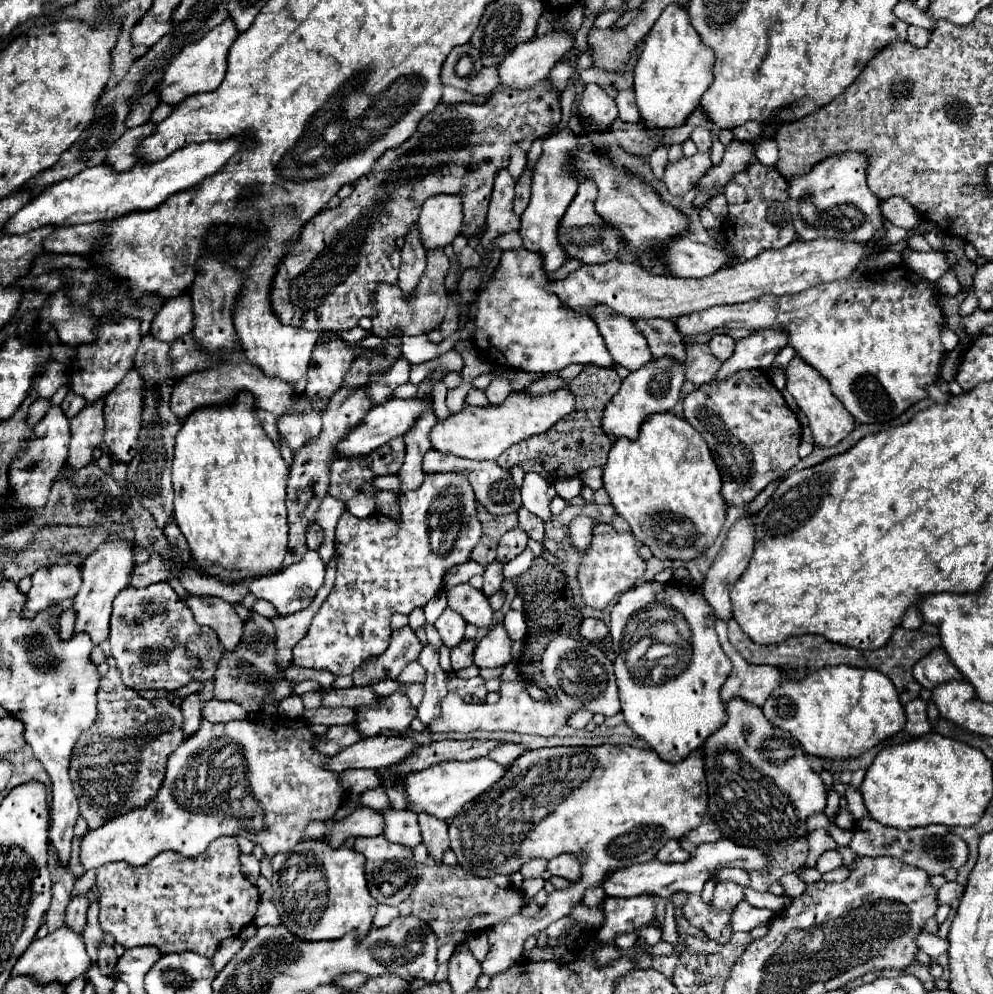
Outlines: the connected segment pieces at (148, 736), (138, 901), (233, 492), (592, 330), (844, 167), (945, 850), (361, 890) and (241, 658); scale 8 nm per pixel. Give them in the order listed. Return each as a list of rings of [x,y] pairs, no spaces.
[[[109,668],[101,678],[97,702],[97,720],[75,742],[69,764],[69,778],[79,800],[79,814],[89,830],[103,826],[119,814],[145,808],[163,784],[167,758],[183,742],[181,708],[167,698],[155,698],[147,700],[147,710],[139,710],[139,716],[133,716],[131,690],[123,683],[117,668]]]
[[[233,836],[217,838],[205,854],[199,854],[197,858],[181,858],[181,854],[165,852],[157,854],[153,862],[147,862],[145,866],[133,866],[127,862],[105,864],[97,868],[97,890],[101,930],[113,934],[123,948],[155,946],[161,954],[195,952],[205,958],[213,958],[225,938],[237,936],[243,926],[251,924],[259,904],[257,888],[241,874],[239,844]]]
[[[245,394],[245,398],[237,398],[237,402],[233,402],[233,406],[209,406],[209,408],[201,408],[195,410],[181,426],[181,430],[177,432],[177,444],[175,444],[175,456],[173,456],[173,490],[175,490],[175,522],[181,528],[187,544],[189,544],[189,552],[193,560],[207,560],[213,568],[197,568],[201,574],[205,576],[215,576],[221,582],[241,582],[241,580],[249,580],[249,578],[259,578],[259,576],[267,576],[267,574],[275,574],[281,570],[281,562],[283,556],[287,552],[287,542],[289,542],[289,526],[287,526],[287,508],[285,508],[285,482],[287,482],[289,470],[287,464],[281,458],[279,448],[267,438],[267,434],[263,432],[263,428],[257,422],[257,412],[253,410],[253,402],[249,402],[249,396]]]
[[[507,250],[495,268],[493,278],[479,292],[477,304],[469,308],[475,320],[477,350],[491,354],[491,362],[507,368],[547,374],[569,364],[595,364],[615,368],[603,336],[593,318],[577,318],[565,310],[555,294],[547,292],[549,278],[543,272],[541,256],[529,250]]]
[[[839,152],[817,162],[805,176],[789,180],[789,210],[799,240],[853,238],[871,240],[883,232],[879,200],[867,186],[869,158],[863,152]]]
[[[865,818],[857,822],[857,830],[851,840],[851,850],[857,856],[893,856],[903,860],[905,864],[917,866],[925,870],[929,876],[943,874],[945,868],[961,868],[967,862],[969,848],[961,838],[951,834],[945,826],[927,826],[927,828],[913,828],[913,830],[897,830],[889,826],[881,826],[879,822]]]
[[[299,842],[293,852],[289,854],[277,854],[271,858],[273,864],[273,902],[279,910],[281,924],[289,928],[291,934],[295,934],[299,940],[317,942],[317,940],[339,940],[347,932],[355,932],[361,940],[369,934],[371,922],[377,910],[377,902],[371,898],[367,880],[365,880],[365,858],[361,854],[353,852],[351,848],[337,848],[333,850],[327,842]]]
[[[251,614],[251,620],[245,622],[243,642],[233,652],[225,652],[215,674],[215,698],[221,702],[237,702],[251,712],[259,712],[265,704],[281,702],[291,694],[293,684],[287,682],[281,674],[281,668],[275,664],[275,630],[269,618]]]

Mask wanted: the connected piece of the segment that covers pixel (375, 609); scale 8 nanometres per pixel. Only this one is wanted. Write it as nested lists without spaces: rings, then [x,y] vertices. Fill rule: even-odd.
[[[427,474],[421,488],[401,494],[397,498],[399,520],[393,520],[381,512],[373,512],[367,518],[357,518],[351,512],[343,512],[335,528],[335,552],[337,552],[337,580],[335,586],[311,622],[305,638],[293,648],[293,664],[313,670],[329,670],[335,676],[353,674],[353,670],[371,656],[381,656],[391,638],[391,616],[395,612],[411,614],[415,608],[423,608],[435,594],[443,590],[443,576],[453,566],[469,560],[473,546],[481,538],[481,522],[477,520],[475,494],[471,484],[461,474]]]

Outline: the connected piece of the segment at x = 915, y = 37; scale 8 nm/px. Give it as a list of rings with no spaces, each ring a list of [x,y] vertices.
[[[909,26],[909,38],[907,42],[911,42],[913,46],[925,46],[929,42],[931,32],[929,30],[921,30],[917,26]]]

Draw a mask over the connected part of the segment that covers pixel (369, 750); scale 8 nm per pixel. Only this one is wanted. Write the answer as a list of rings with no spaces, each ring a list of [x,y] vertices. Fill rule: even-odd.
[[[403,736],[361,738],[361,742],[347,746],[339,750],[335,756],[327,758],[323,766],[337,774],[355,768],[379,770],[405,760],[413,750],[417,750],[417,744]]]

